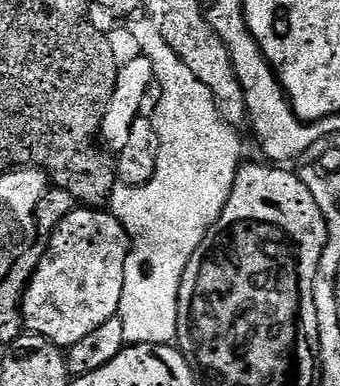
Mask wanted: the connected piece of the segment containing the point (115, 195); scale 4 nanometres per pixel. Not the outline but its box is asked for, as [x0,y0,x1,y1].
[108,18,243,345]

